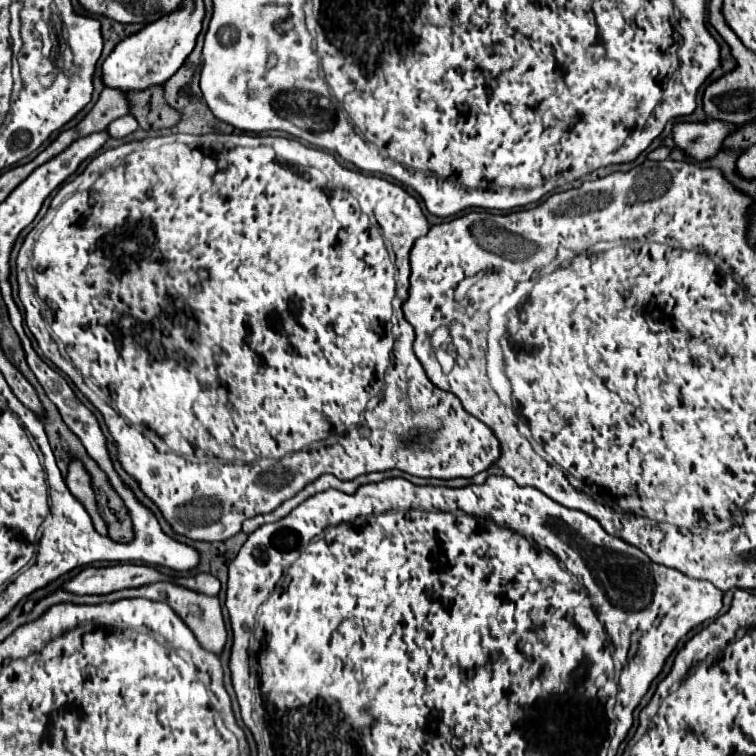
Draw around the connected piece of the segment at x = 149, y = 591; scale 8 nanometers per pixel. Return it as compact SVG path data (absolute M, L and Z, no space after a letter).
M156 582L156 584L146 584L146 586L140 586L140 588L132 588L132 590L114 592L114 600L122 600L122 598L148 598L148 600L166 602L184 620L184 624L192 630L192 634L198 638L202 648L206 648L214 654L220 654L224 644L226 644L224 618L222 618L220 602L218 602L216 596L206 596L206 594L200 594L196 590L190 590L190 588L174 584L174 582Z

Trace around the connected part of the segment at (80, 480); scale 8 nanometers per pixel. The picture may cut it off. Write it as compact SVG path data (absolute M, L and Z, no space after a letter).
M74 460L74 462L70 464L68 476L66 476L66 484L68 484L70 492L84 504L84 496L90 496L90 476L88 476L88 472L84 470L82 462Z

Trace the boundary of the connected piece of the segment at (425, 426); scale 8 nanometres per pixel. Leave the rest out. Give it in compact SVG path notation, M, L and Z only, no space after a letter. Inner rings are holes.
M216 132L202 136L171 134L148 137L140 142L128 142L124 146L100 152L88 164L84 173L86 171L91 171L92 174L82 174L58 190L47 214L24 238L16 258L18 296L26 312L26 326L34 334L42 354L66 376L70 376L76 388L100 410L108 432L114 438L116 458L120 466L158 506L158 510L176 534L202 542L228 540L240 532L246 518L272 512L284 500L296 496L306 484L314 482L322 474L334 474L340 480L354 480L356 476L368 472L398 468L412 476L448 480L458 476L470 478L486 470L498 458L498 440L494 438L492 430L486 424L478 422L478 418L466 414L454 394L438 390L428 380L420 360L414 354L415 331L405 319L401 307L408 298L410 285L410 248L420 236L428 234L430 224L418 200L412 198L404 188L388 182L386 178L366 176L359 170L344 168L332 154L308 148L298 140L247 133L237 135ZM84 176L96 176L98 180L94 180L88 190L78 190ZM31 257L36 292L27 276ZM116 262L118 292L114 286ZM46 324L49 325L52 339L54 334L60 338L70 359L62 358L56 344L50 342L50 332L46 330ZM366 354L370 354L370 378L366 376ZM86 384L94 384L94 388L88 388Z

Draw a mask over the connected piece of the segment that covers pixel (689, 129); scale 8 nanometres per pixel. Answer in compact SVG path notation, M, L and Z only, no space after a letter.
M680 122L674 126L674 142L694 160L702 162L722 148L722 140L734 130L726 122Z

